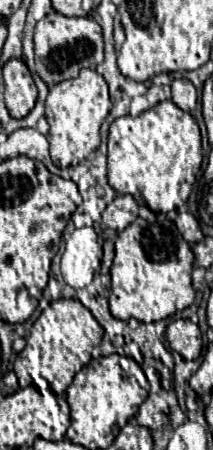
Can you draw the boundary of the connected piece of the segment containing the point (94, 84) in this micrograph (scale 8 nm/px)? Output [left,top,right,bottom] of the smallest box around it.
[45,69,112,169]

